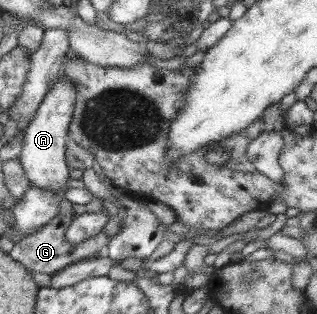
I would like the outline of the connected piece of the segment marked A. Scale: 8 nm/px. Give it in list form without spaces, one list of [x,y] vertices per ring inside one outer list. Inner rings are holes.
[[[59,76],[51,82],[51,88],[47,88],[41,104],[35,108],[32,119],[23,127],[23,140],[18,161],[23,168],[25,178],[29,180],[29,186],[59,189],[63,188],[67,178],[70,178],[64,152],[75,97],[75,88],[71,82]]]

